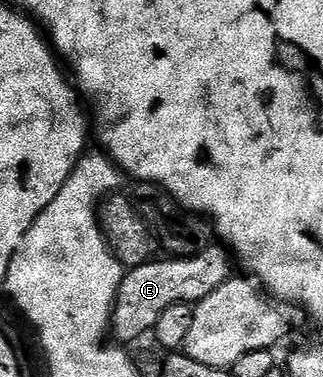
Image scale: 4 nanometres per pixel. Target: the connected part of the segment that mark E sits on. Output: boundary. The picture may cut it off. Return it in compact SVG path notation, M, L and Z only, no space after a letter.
M213 244L189 258L165 257L165 262L150 260L138 268L128 270L116 293L116 302L112 305L112 321L110 334L117 343L136 342L143 334L151 335L158 324L158 316L170 308L170 304L187 302L195 304L214 288L226 284L226 280L233 277L234 258L223 245Z

